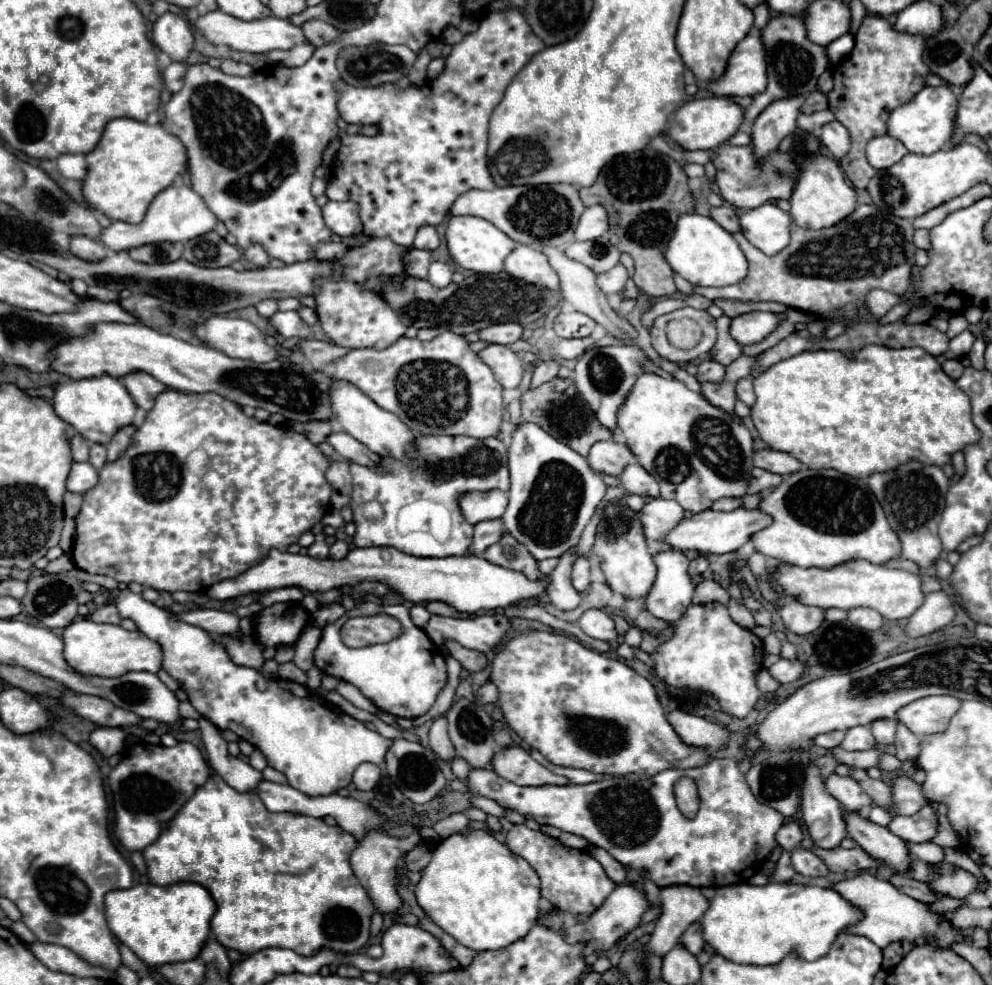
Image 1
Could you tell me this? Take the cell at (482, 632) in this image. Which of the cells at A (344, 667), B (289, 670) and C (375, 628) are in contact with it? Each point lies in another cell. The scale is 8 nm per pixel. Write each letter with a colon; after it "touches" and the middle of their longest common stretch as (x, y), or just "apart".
A: touches (430, 638)
B: apart
C: apart

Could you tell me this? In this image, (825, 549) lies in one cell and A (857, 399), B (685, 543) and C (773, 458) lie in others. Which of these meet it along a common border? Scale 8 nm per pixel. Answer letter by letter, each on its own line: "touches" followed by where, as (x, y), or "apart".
A: touches (836, 470)
B: touches (766, 526)
C: touches (793, 472)

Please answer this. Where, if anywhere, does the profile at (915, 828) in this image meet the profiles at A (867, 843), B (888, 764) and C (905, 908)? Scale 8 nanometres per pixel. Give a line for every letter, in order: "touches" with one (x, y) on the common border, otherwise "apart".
A: touches (896, 835)
B: apart
C: apart

